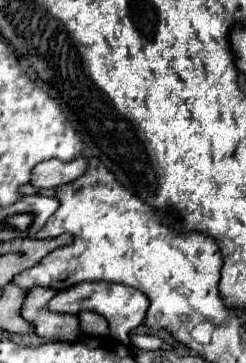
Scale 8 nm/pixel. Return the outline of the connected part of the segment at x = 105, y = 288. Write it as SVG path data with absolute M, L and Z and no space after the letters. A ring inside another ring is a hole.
M92 281L92 283L80 283L76 287L70 287L68 291L60 291L58 295L54 295L50 299L48 309L56 311L56 313L70 313L70 315L78 315L80 311L94 311L108 321L112 337L119 343L128 346L130 344L130 331L136 329L146 317L148 299L144 293L140 293L138 289L128 287L128 285Z

